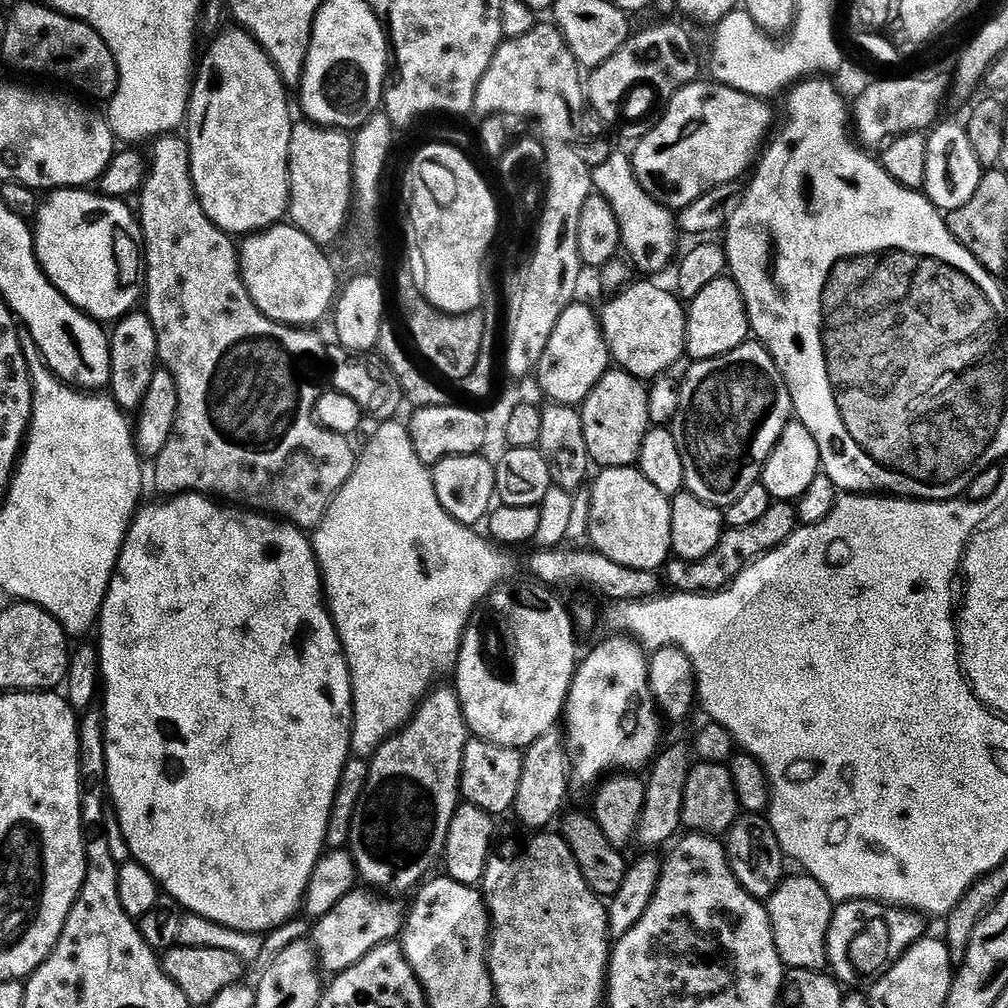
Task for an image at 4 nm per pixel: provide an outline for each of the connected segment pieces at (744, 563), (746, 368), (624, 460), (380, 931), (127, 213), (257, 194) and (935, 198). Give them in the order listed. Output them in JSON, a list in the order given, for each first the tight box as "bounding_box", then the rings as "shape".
[{"bounding_box":[662,506,785,594],"shape":[[[773,506],[766,514],[766,518],[754,522],[754,526],[745,528],[728,528],[718,542],[718,546],[701,560],[681,560],[679,558],[669,559],[662,569],[663,579],[666,581],[673,593],[679,594],[711,594],[723,592],[750,567],[755,560],[760,560],[768,552],[774,551],[782,546],[785,537],[780,533],[780,512],[779,507]]]},{"bounding_box":[674,342,793,510],"shape":[[[746,342],[730,350],[730,354],[722,354],[713,360],[697,360],[691,366],[688,377],[680,384],[680,413],[674,421],[678,450],[682,454],[684,486],[702,498],[702,502],[727,510],[746,494],[746,490],[750,490],[750,486],[761,483],[763,476],[760,475],[764,468],[766,472],[766,465],[773,459],[776,445],[789,427],[788,419],[793,419],[792,395],[776,360],[759,342]]]},{"bounding_box":[579,370,652,469],"shape":[[[610,370],[598,382],[598,386],[594,386],[591,394],[584,399],[579,414],[582,418],[582,430],[586,434],[588,458],[593,465],[600,464],[601,469],[630,468],[639,461],[642,442],[652,424],[648,405],[648,388],[645,381],[640,380],[637,376],[631,376],[629,372],[623,370]]]},{"bounding_box":[310,890,405,974],"shape":[[[357,890],[346,894],[330,914],[326,914],[322,919],[315,921],[310,943],[316,950],[316,955],[320,958],[320,967],[325,973],[339,974],[362,962],[374,946],[391,944],[403,933],[405,913],[399,912],[393,901],[379,900],[377,893],[372,890]]]},{"bounding_box":[34,188,145,322],"shape":[[[57,188],[49,191],[43,197],[42,203],[36,209],[34,217],[34,235],[36,237],[36,257],[42,266],[42,270],[50,278],[50,282],[56,289],[62,293],[66,299],[71,302],[75,308],[80,308],[82,311],[91,316],[94,320],[101,322],[115,322],[127,316],[129,312],[137,307],[136,304],[141,303],[142,297],[145,295],[144,290],[144,234],[140,231],[140,222],[135,211],[132,212],[126,206],[127,203],[123,199],[106,196],[96,190],[85,190],[82,188]]]},{"bounding_box":[186,26,294,238],"shape":[[[231,26],[208,48],[204,61],[199,61],[194,72],[192,81],[192,94],[188,98],[188,118],[186,121],[186,141],[189,148],[190,174],[194,182],[194,190],[198,194],[198,202],[210,218],[215,228],[231,234],[236,238],[243,238],[254,232],[265,232],[267,228],[273,228],[275,224],[281,223],[288,216],[288,203],[290,202],[290,174],[288,173],[288,159],[290,158],[290,134],[294,117],[292,108],[288,105],[288,92],[284,80],[278,74],[274,62],[270,62],[268,55],[262,50],[260,43],[239,26]]]},{"bounding_box":[922,123,982,214],"shape":[[[937,123],[928,136],[926,178],[922,191],[934,207],[947,214],[966,206],[966,202],[974,198],[974,190],[978,190],[982,167],[968,137],[967,127],[963,123],[944,123]]]}]

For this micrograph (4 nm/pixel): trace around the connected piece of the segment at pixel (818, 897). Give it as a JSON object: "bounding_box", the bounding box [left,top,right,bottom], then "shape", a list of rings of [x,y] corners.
{"bounding_box":[766,875,834,970],"shape":[[[789,875],[783,879],[772,897],[766,902],[774,946],[785,969],[814,970],[828,968],[828,931],[834,911],[834,902],[812,876]]]}

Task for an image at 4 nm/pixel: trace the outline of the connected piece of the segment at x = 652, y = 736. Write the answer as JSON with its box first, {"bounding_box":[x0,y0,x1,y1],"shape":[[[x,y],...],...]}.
{"bounding_box":[563,635,662,789],"shape":[[[617,635],[602,643],[598,648],[594,649],[588,657],[579,661],[576,677],[572,680],[572,685],[568,691],[568,700],[564,704],[563,723],[568,723],[568,732],[566,731],[566,747],[570,753],[570,784],[573,789],[589,788],[595,789],[609,774],[615,773],[617,770],[640,770],[636,768],[647,769],[649,765],[655,761],[658,753],[661,751],[660,744],[660,720],[662,721],[662,713],[656,706],[656,699],[652,693],[652,687],[648,681],[649,657],[646,655],[645,649],[641,648],[637,641],[623,635]]]}

